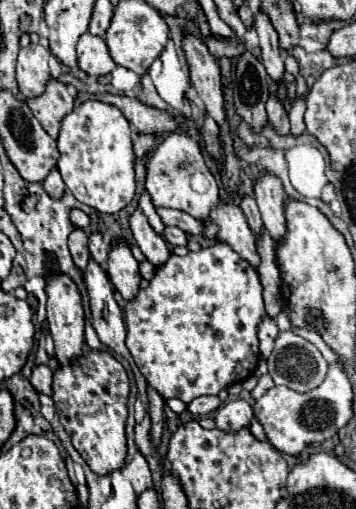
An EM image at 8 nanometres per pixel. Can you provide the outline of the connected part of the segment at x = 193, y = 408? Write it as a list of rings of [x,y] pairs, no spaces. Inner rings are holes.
[[[199,396],[187,404],[187,410],[195,416],[207,416],[219,408],[221,400],[217,396]]]

